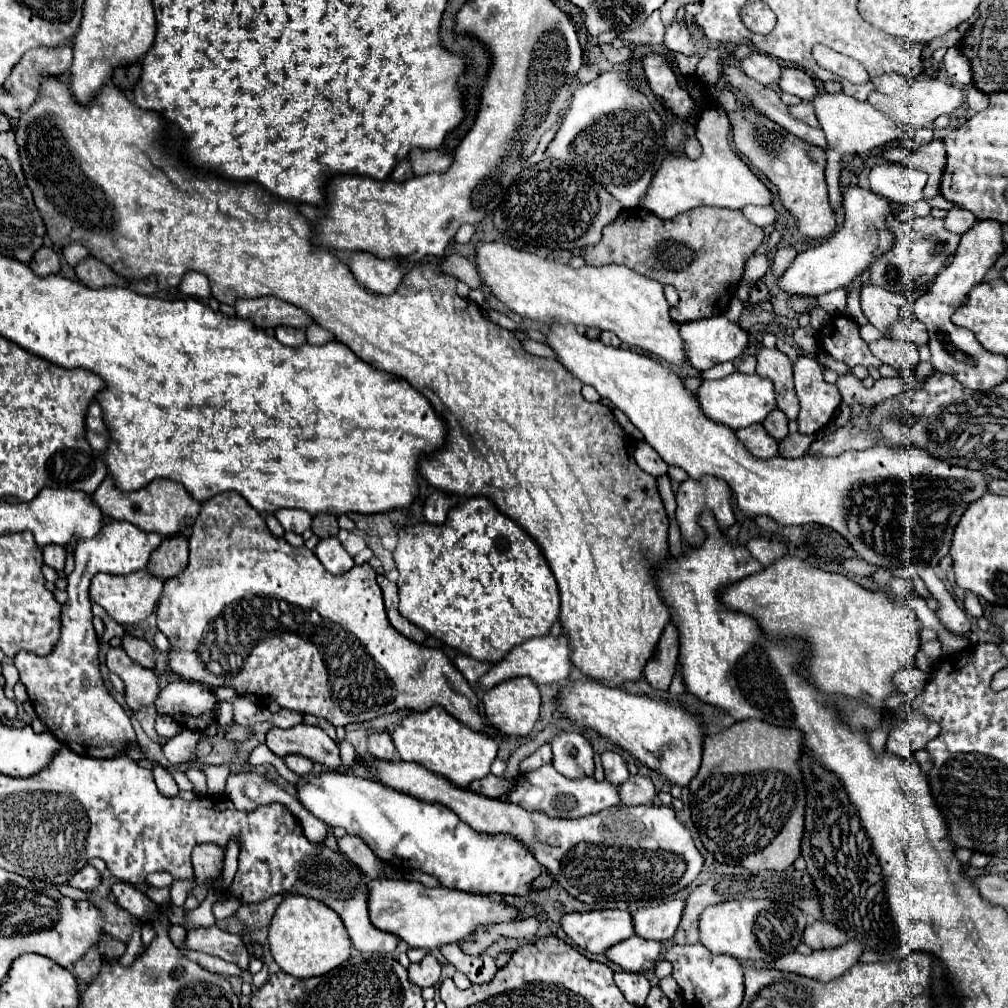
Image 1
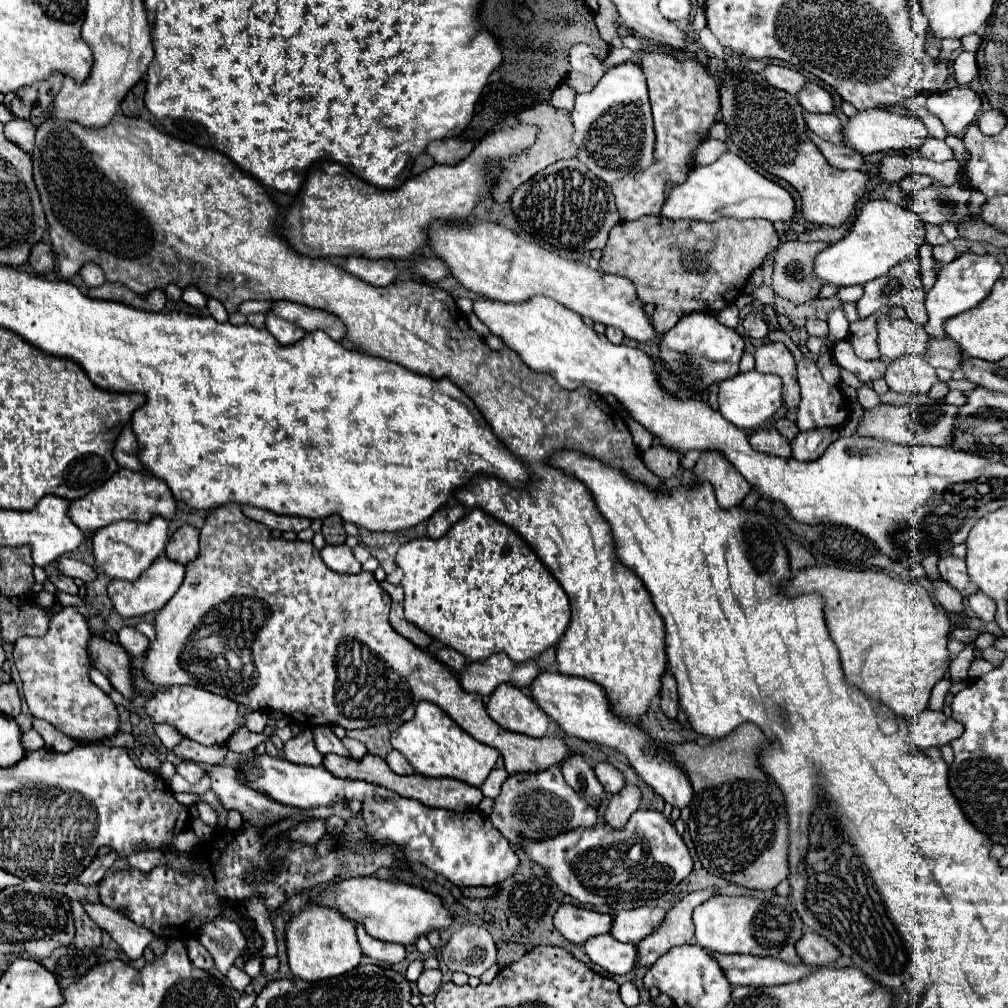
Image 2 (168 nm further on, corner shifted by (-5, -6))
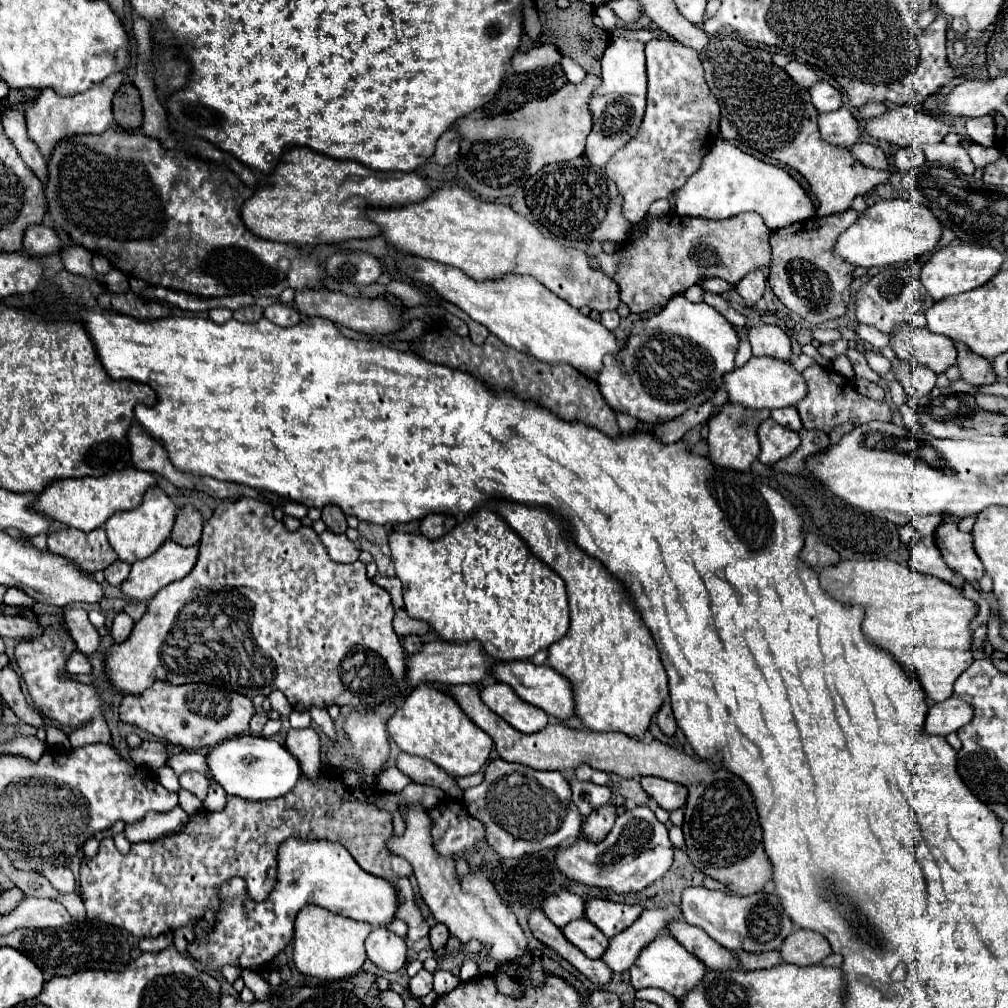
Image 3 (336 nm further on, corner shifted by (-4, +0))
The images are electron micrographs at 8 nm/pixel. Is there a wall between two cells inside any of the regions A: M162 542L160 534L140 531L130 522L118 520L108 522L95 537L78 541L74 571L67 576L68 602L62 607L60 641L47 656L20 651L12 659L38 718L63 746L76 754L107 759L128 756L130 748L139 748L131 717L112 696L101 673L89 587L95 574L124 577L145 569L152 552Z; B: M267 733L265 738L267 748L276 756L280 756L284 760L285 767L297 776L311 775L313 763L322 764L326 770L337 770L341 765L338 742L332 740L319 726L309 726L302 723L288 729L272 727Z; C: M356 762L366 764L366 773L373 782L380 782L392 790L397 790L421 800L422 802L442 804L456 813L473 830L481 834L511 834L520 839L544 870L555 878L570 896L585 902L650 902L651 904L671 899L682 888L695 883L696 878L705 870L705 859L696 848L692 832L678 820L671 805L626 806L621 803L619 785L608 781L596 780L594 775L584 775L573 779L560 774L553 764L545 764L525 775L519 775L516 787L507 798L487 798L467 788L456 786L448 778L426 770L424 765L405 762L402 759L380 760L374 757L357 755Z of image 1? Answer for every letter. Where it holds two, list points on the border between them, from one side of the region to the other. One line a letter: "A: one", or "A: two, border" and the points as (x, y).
A: one
B: two, border (283, 759), (287, 755), (295, 753), (307, 757), (313, 762)
C: two, border (505, 798), (526, 809), (544, 811), (553, 817), (579, 817), (620, 803)

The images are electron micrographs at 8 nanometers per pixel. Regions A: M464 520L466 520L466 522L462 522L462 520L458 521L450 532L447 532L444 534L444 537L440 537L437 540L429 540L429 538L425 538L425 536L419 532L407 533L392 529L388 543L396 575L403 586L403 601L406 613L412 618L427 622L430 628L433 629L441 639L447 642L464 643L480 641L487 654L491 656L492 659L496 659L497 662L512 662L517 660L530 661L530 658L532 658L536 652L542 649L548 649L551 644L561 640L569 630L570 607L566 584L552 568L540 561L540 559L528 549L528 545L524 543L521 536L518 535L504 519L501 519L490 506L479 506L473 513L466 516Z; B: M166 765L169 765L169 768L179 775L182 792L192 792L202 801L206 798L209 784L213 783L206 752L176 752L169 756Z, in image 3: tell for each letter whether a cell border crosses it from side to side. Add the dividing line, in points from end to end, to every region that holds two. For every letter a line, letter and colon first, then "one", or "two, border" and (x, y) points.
A: one
B: two, border (178, 774), (185, 770), (199, 771), (209, 783)

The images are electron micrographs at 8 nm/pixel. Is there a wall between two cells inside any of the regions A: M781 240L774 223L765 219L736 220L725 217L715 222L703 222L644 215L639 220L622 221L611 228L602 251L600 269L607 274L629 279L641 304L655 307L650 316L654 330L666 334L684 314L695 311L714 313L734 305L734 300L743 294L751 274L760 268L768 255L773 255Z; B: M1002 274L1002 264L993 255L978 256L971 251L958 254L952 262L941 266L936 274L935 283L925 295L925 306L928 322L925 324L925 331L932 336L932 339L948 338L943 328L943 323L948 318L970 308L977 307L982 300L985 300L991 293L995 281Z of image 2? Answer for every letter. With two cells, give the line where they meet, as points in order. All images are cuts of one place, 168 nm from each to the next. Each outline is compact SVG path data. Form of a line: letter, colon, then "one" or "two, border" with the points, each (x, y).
A: one
B: one

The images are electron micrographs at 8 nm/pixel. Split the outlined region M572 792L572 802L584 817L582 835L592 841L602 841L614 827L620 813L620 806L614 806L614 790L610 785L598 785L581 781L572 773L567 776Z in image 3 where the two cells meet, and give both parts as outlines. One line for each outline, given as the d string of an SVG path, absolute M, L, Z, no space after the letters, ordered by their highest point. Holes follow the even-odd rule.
M572 773L567 776L572 792L572 802L580 810L582 816L588 817L596 808L614 802L614 790L610 785L598 785L590 781L581 781Z
M616 802L604 804L585 817L582 822L582 835L592 841L602 841L610 833L619 816L621 808L616 808L615 804Z

